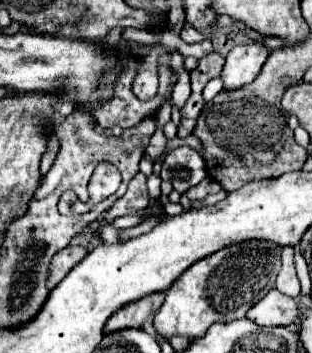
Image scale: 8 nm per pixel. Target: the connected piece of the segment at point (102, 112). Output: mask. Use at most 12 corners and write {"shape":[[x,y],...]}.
{"shape":[[133,59],[113,87],[113,99],[95,105],[101,127],[137,125],[171,95],[171,69],[159,67],[159,93],[139,101],[131,91]]}

